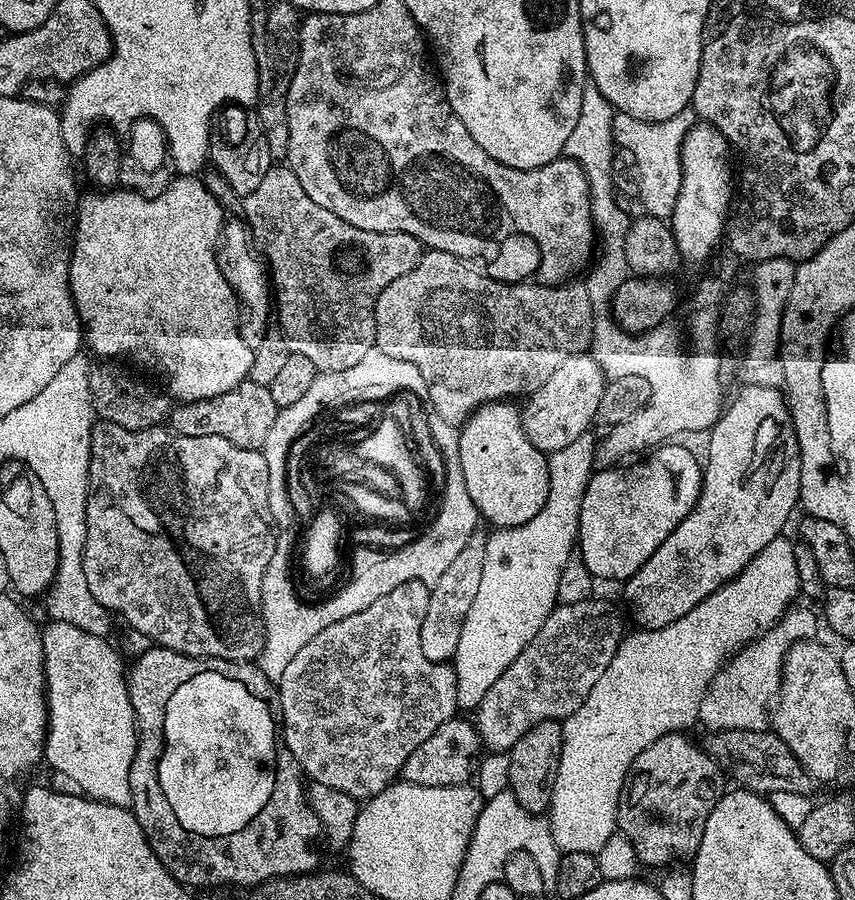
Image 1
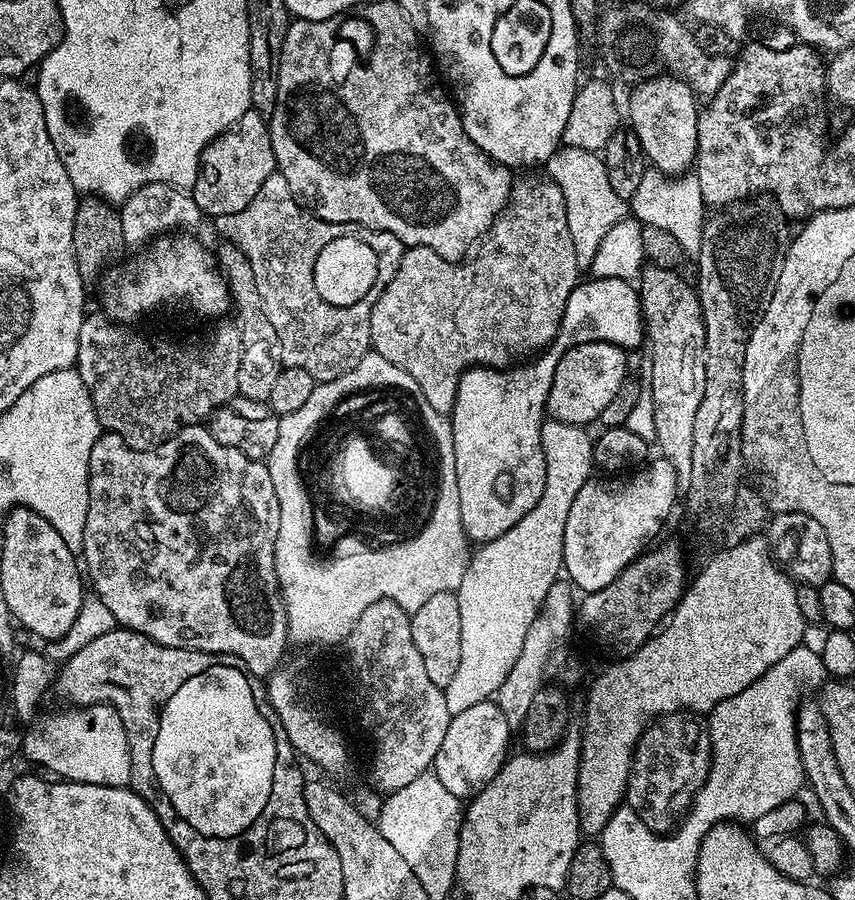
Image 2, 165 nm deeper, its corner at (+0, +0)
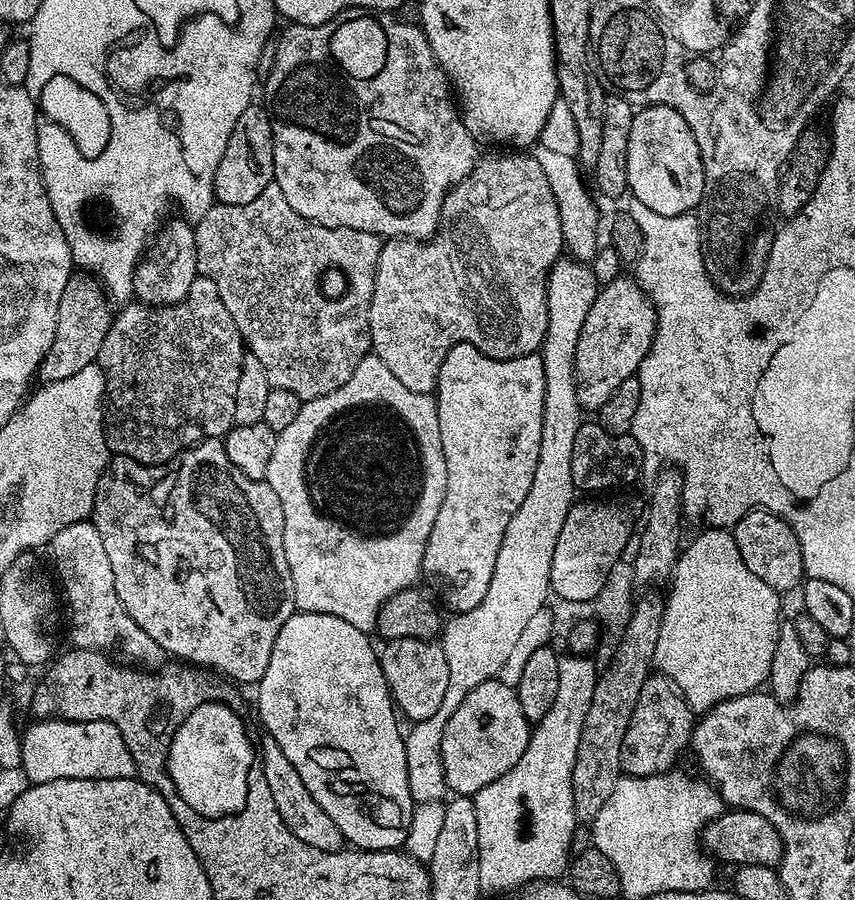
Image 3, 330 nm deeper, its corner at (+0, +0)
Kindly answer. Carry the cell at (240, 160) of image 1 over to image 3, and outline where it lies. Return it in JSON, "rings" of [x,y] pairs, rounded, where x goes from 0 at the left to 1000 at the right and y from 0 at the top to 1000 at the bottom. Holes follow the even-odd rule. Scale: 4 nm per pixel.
{"rings":[[[296,113],[278,136],[274,136],[274,144],[269,144],[269,158],[264,158],[264,171],[260,171],[260,180],[255,180],[255,189],[250,193],[251,226],[269,229],[288,229],[288,224],[297,224],[306,211],[320,200],[320,153],[318,152],[318,133],[313,130],[312,119]]]}

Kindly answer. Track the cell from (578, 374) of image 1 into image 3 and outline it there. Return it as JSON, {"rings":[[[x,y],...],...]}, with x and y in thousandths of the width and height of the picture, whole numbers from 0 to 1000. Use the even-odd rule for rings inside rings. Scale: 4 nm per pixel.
{"rings":[[[726,306],[720,307],[698,323],[695,340],[690,340],[690,349],[685,349],[685,358],[681,358],[681,371],[676,376],[676,389],[671,393],[671,416],[674,417],[674,437],[680,454],[699,456],[732,424],[732,420],[745,417],[749,404],[760,389],[758,378],[763,371],[763,346],[757,334],[739,316],[731,314]]]}

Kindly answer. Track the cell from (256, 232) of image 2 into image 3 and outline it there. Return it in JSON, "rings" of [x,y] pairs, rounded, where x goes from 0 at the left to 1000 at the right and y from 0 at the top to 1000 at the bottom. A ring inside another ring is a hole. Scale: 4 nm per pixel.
{"rings":[[[317,203],[288,229],[269,229],[249,226],[236,242],[227,249],[230,271],[230,300],[233,306],[246,309],[260,327],[274,362],[278,362],[289,390],[311,411],[311,420],[318,430],[339,433],[349,438],[352,447],[377,442],[386,433],[395,433],[414,416],[414,407],[432,394],[435,377],[430,373],[430,346],[433,331],[437,327],[437,304],[442,296],[446,263],[408,253],[382,253],[353,242],[339,233],[339,224],[330,220],[330,211]],[[412,284],[419,284],[419,311],[412,316],[407,329],[393,338],[367,338],[367,311],[374,298],[384,291],[400,293],[412,304]]]}

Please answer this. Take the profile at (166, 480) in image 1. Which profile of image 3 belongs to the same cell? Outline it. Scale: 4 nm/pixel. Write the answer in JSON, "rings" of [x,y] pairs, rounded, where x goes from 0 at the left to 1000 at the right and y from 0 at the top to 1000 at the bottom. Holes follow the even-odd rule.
{"rings":[[[256,488],[228,493],[226,498],[219,498],[216,502],[192,516],[163,516],[160,511],[132,506],[117,528],[105,577],[119,598],[119,607],[124,607],[124,616],[129,619],[129,633],[133,633],[133,656],[138,656],[138,664],[147,682],[152,682],[152,687],[157,687],[157,691],[161,691],[161,696],[166,696],[166,700],[171,700],[171,704],[180,709],[180,713],[187,711],[191,720],[201,720],[201,724],[215,724],[215,729],[225,729],[225,733],[253,739],[253,742],[262,742],[262,747],[271,747],[271,753],[277,761],[301,761],[299,751],[311,749],[316,740],[316,727],[320,722],[320,709],[325,709],[325,700],[330,700],[335,687],[339,687],[342,681],[347,679],[339,624],[335,624],[335,607],[330,602],[330,558],[325,558],[325,549],[316,544],[312,536],[288,531],[288,527],[283,527],[283,522],[278,522],[278,518],[274,518],[274,513],[264,509],[264,500]],[[262,704],[269,704],[269,711],[274,711],[264,711],[264,718],[274,720],[262,720],[253,713],[253,709],[264,709]]]}

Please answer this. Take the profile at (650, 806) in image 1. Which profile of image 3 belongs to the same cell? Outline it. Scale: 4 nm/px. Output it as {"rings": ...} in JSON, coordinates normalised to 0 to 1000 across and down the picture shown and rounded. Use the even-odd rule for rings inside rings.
{"rings":[[[759,750],[751,762],[751,771],[746,771],[746,784],[742,784],[742,798],[737,798],[737,807],[732,807],[732,820],[727,820],[727,842],[725,856],[731,862],[775,862],[792,852],[791,843],[795,834],[804,832],[809,826],[812,792],[794,764],[779,751]]]}

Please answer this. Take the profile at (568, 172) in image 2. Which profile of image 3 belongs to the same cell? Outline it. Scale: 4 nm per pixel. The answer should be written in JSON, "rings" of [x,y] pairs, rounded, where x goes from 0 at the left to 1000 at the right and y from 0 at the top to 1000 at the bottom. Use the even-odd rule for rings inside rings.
{"rings":[[[630,159],[626,161],[625,172],[629,184],[634,184],[634,189],[639,192],[639,202],[643,202],[643,211],[653,224],[653,238],[657,242],[657,264],[663,283],[671,289],[691,291],[704,271],[701,269],[702,240],[697,237],[696,224],[692,223],[694,214],[690,209],[688,214],[688,209],[683,206],[684,192],[673,173],[648,171]]]}

